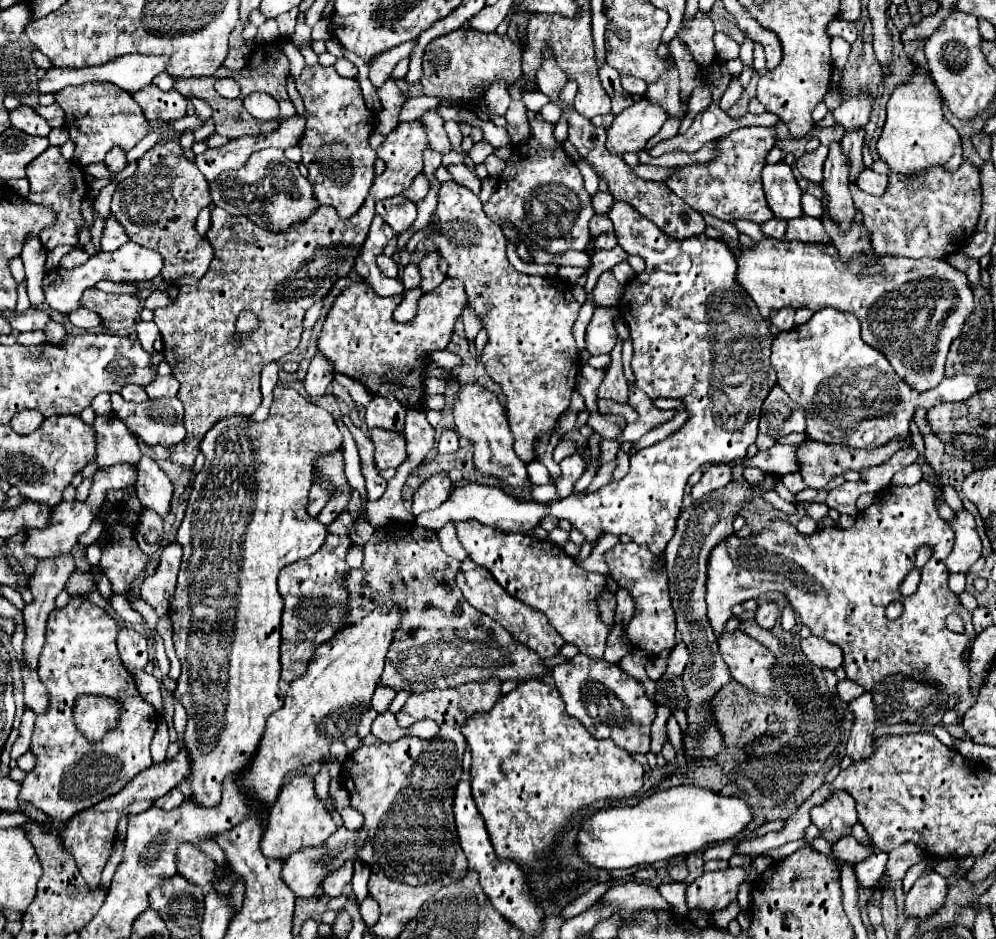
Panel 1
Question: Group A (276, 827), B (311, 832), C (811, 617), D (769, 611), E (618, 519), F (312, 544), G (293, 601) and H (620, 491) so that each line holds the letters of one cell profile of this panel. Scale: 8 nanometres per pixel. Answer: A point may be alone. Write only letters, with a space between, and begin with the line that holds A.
A B
C
D
E H
F
G

